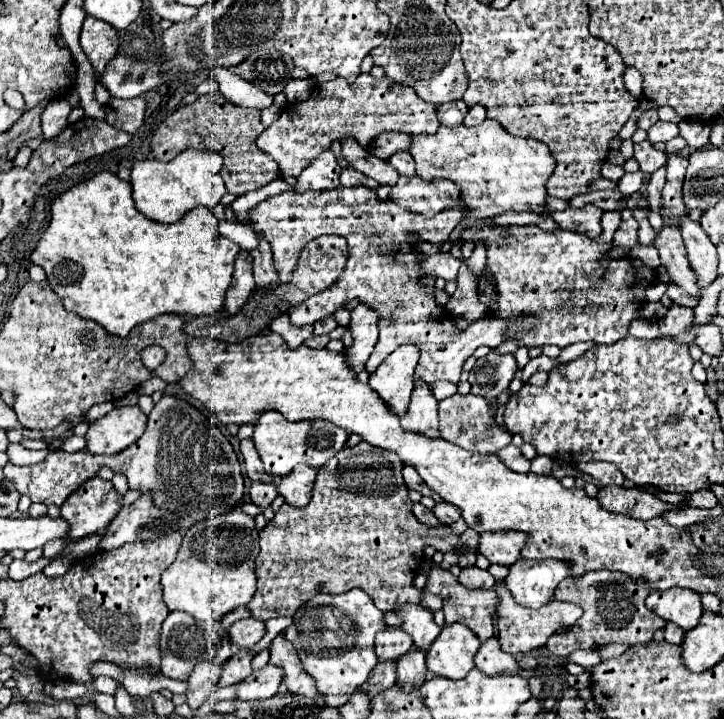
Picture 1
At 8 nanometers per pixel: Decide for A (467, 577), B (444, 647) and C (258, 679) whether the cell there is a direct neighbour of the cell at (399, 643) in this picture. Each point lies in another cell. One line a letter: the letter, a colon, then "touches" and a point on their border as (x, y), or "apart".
A: apart
B: apart
C: apart

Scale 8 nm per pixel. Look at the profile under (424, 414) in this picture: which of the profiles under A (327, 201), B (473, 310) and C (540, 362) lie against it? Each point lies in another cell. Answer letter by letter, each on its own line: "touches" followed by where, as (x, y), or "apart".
A: touches (422, 379)
B: apart
C: apart

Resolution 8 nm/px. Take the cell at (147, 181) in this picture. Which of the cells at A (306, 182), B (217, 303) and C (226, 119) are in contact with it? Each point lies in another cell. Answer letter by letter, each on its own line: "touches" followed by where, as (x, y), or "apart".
A: apart
B: touches (156, 220)
C: touches (201, 150)

